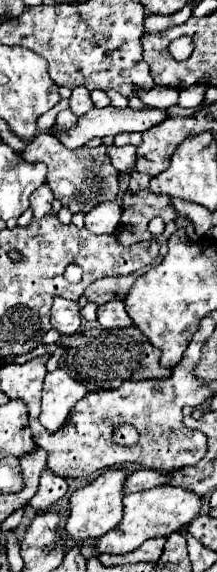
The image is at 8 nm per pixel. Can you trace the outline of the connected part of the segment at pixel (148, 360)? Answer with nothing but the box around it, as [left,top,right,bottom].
[60,326,172,390]

